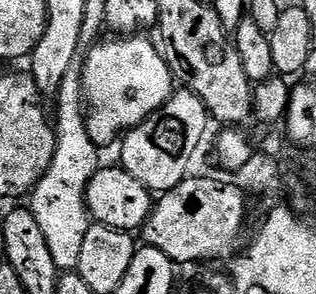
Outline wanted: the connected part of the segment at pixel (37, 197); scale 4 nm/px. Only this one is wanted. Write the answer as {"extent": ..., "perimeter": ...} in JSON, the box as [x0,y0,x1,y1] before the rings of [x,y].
{"extent":[29,55,101,274],"perimeter":[[[82,55],[75,56],[65,73],[65,78],[61,78],[55,112],[53,108],[55,123],[53,162],[29,196],[29,207],[33,218],[37,218],[37,226],[41,226],[41,231],[45,234],[49,254],[53,254],[53,262],[57,262],[60,273],[63,274],[76,271],[81,262],[81,245],[85,242],[85,234],[93,223],[87,211],[87,187],[93,174],[101,167],[100,145],[95,144],[93,138],[89,138],[87,129],[83,62]]]}

